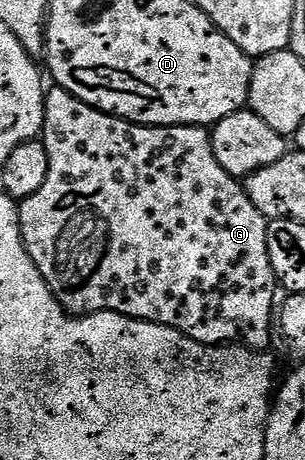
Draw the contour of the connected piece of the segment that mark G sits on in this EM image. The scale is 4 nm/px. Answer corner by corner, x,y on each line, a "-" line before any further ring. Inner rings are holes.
50,88
45,95
45,150
49,156
47,179
43,187
27,200
20,202
21,238
29,256
34,260
39,274
54,293
67,314
121,313
140,321
150,321
178,329
183,335
204,345
244,345
246,349
265,351
269,346
269,332
275,329
275,306
278,304
279,286
271,267
271,255
267,251
269,221
251,203
244,184
233,177
215,159
213,138
208,128
200,125
137,125
122,117
99,111
71,95
66,89

